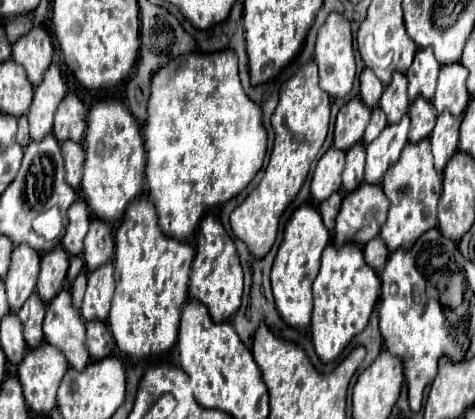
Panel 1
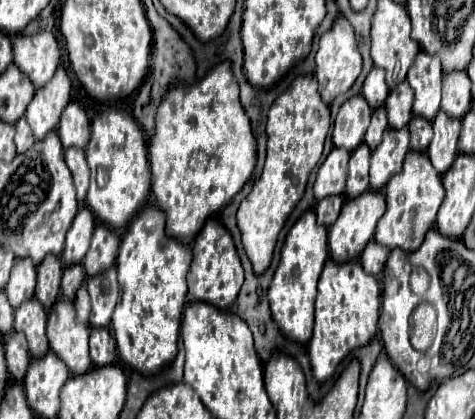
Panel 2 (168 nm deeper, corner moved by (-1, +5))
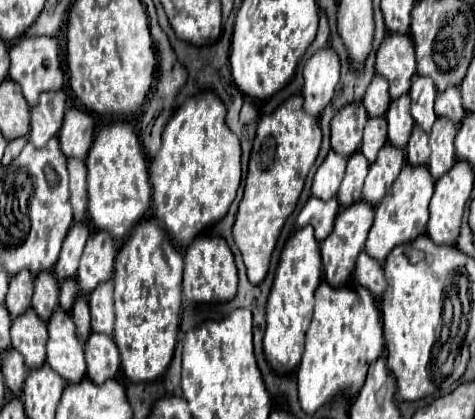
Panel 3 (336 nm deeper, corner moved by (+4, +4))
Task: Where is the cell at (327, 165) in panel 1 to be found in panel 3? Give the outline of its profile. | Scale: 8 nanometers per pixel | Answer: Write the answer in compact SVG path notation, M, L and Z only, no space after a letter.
M333 149L327 153L325 161L319 165L317 173L315 173L315 179L313 179L313 187L311 187L311 193L317 197L317 199L323 199L323 201L329 201L337 195L339 191L339 185L343 181L343 173L345 173L345 165L347 165L347 159L337 155Z

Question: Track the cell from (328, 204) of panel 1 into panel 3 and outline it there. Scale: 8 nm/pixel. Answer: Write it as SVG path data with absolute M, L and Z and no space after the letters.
M311 197L311 199L303 205L303 209L301 209L299 217L297 217L295 227L313 225L315 237L317 237L319 241L323 241L323 239L329 235L329 231L333 229L333 221L335 221L337 213L339 213L339 203L337 203L337 199L331 199L331 201L325 203L325 201L321 201L321 199L317 199L317 197Z

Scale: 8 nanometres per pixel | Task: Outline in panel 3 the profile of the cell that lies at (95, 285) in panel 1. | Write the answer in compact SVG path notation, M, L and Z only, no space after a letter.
M113 281L99 283L87 297L91 307L91 329L111 335L113 331Z

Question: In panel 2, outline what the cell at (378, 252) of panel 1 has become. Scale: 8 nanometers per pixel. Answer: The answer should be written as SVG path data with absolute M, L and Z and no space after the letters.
M370 240L368 246L366 246L366 250L364 250L362 256L360 256L362 268L364 268L368 274L380 278L380 274L382 274L382 270L384 270L384 264L386 264L386 258L388 258L388 252L390 252L390 250L386 250L386 246L380 246L378 242Z

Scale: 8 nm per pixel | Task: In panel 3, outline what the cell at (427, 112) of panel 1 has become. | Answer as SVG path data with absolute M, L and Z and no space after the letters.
M413 127L409 143L405 147L407 153L407 161L411 165L425 165L429 159L429 135L425 131L421 131L421 127Z

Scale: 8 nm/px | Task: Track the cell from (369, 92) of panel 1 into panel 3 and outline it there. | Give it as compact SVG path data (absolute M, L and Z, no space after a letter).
M375 75L363 97L363 105L369 117L383 117L389 107L389 101L391 97L387 93L387 81L381 75Z

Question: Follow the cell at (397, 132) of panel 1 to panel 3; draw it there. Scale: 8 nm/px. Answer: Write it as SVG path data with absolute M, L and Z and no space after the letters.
M385 143L377 153L375 163L369 167L369 175L363 185L363 199L377 205L389 193L403 163L405 163L403 149Z

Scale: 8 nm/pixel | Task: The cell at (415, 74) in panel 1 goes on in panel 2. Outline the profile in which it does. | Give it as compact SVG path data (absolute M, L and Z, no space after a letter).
M420 52L414 66L408 72L408 84L414 90L414 116L434 120L440 108L440 80L442 68L438 58Z

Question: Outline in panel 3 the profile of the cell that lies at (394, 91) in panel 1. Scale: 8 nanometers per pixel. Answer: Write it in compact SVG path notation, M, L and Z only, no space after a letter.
M401 95L399 99L391 101L389 111L385 115L385 119L389 123L389 143L399 143L401 149L409 141L409 131L415 125L415 121L409 113L409 105L411 105L409 95Z

